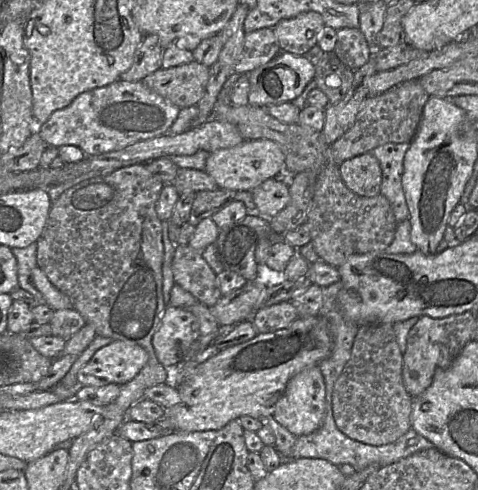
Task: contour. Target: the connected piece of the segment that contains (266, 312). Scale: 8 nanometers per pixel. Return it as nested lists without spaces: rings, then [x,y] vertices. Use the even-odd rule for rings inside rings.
[[[285,301],[259,308],[250,321],[257,333],[269,333],[289,327],[297,317],[295,307],[290,301]]]

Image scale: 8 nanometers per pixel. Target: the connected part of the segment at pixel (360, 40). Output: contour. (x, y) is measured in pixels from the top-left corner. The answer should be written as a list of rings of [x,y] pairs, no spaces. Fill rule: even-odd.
[[[359,28],[337,30],[334,52],[341,62],[355,71],[365,65],[374,48],[369,44]]]

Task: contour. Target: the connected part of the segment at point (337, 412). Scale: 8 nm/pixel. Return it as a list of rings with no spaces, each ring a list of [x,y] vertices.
[[[372,323],[358,327],[351,356],[333,386],[332,409],[337,428],[349,438],[372,446],[393,443],[411,428],[414,399],[407,392],[403,377],[403,353],[394,333],[393,324]]]

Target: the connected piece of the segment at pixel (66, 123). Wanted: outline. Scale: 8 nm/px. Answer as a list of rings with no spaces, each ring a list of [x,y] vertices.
[[[117,80],[107,86],[81,93],[68,106],[54,111],[48,120],[42,123],[40,136],[48,145],[55,147],[74,145],[86,156],[95,156],[122,150],[137,142],[167,134],[177,119],[179,111],[179,107],[150,90],[143,82]]]

